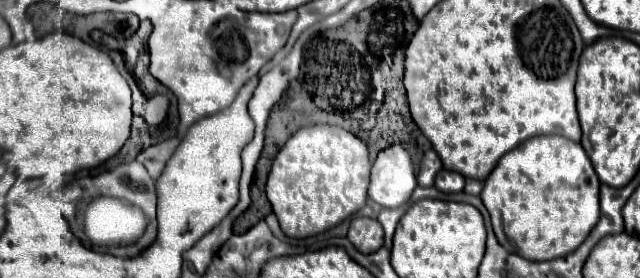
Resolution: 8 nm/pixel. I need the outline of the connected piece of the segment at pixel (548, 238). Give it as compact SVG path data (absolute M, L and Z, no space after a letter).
M534 136L522 142L518 148L510 150L500 158L492 174L484 180L484 190L480 194L486 210L492 218L492 228L498 242L514 254L528 260L552 260L576 250L590 230L598 222L600 180L586 156L582 144L568 140L564 136Z

